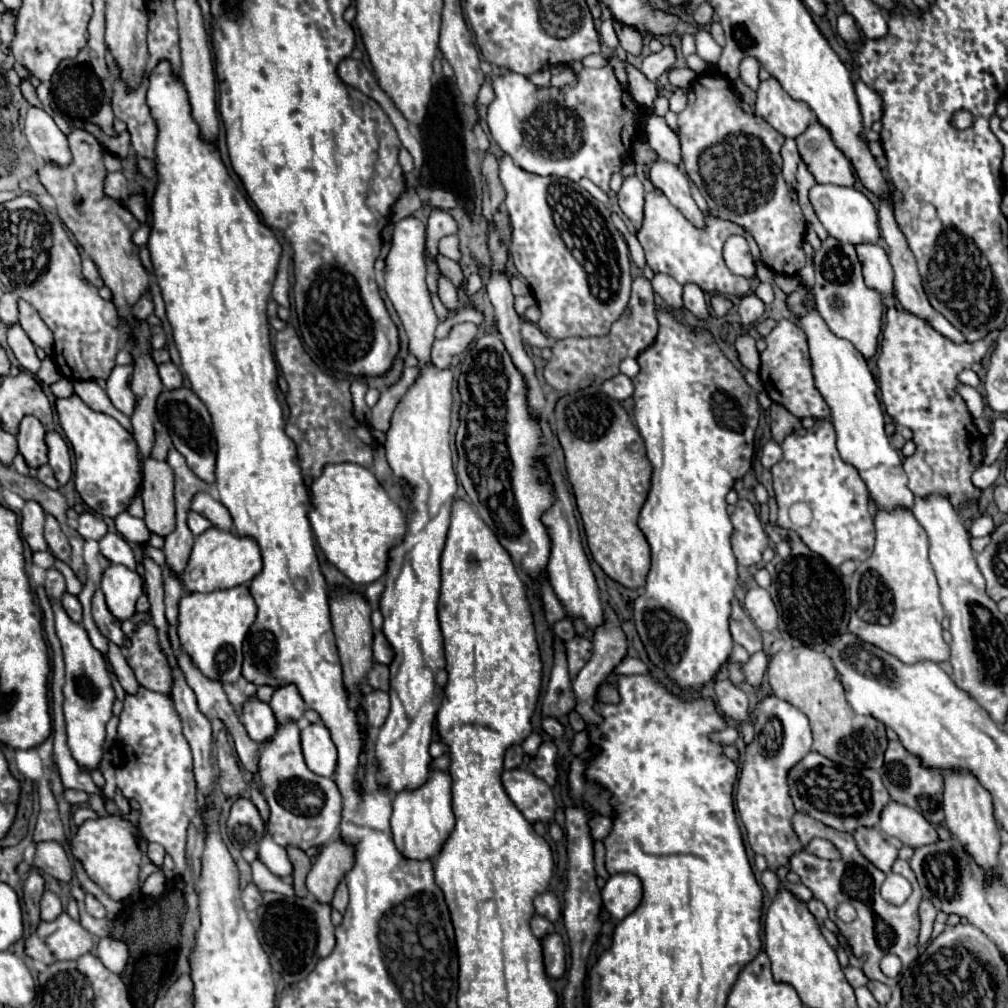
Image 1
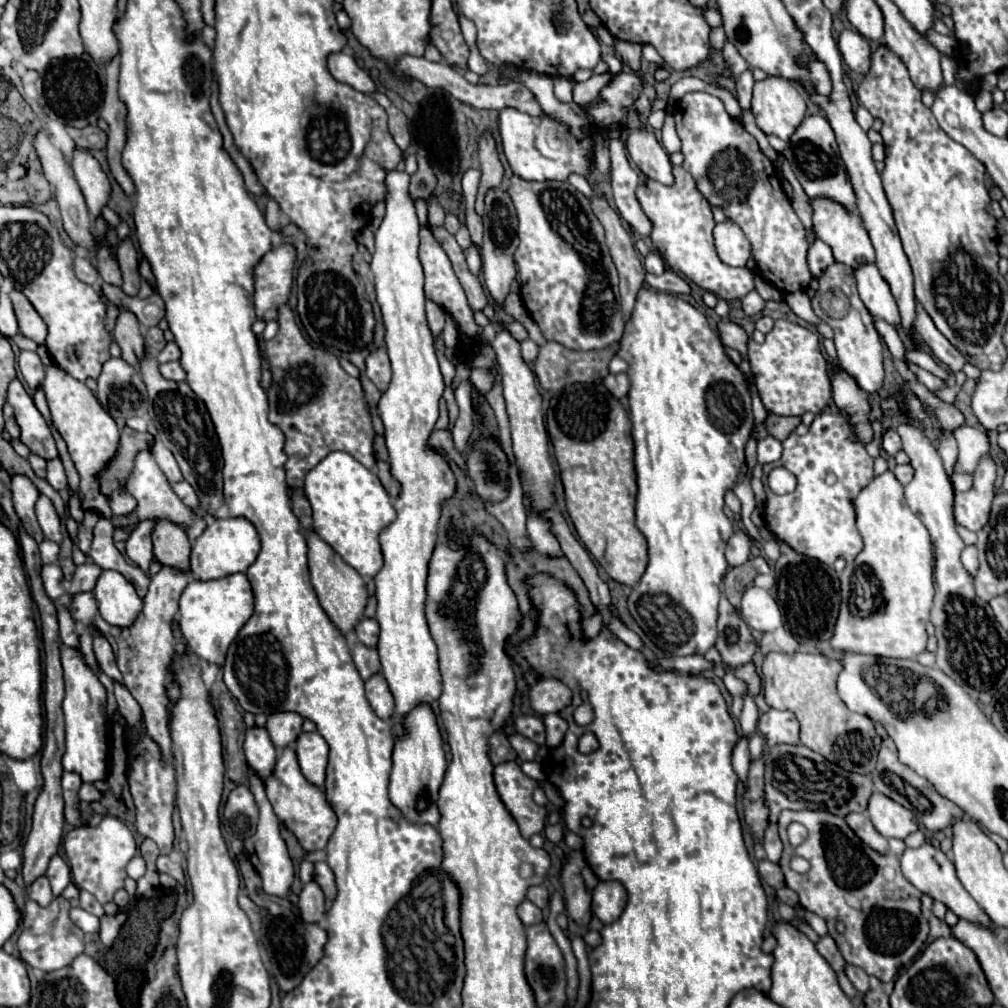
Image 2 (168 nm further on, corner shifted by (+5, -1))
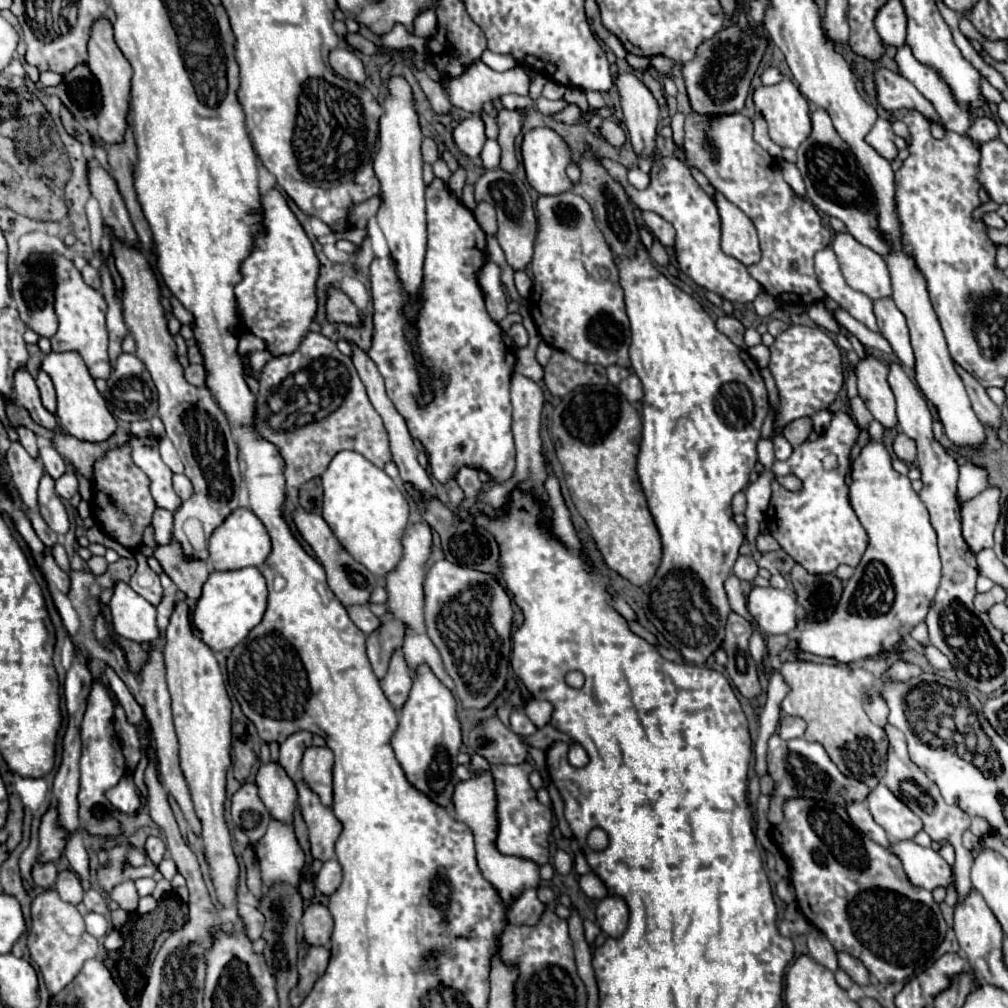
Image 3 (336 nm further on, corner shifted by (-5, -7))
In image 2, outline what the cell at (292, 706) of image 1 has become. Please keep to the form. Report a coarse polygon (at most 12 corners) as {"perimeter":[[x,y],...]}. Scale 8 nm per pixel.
{"perimeter":[[292,711],[272,713],[266,729],[284,749],[302,733],[302,717]]}

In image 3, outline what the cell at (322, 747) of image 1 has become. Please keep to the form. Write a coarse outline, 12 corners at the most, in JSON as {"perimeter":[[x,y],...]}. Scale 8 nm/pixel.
{"perimeter":[[308,747],[302,781],[332,807],[332,763],[328,747]]}

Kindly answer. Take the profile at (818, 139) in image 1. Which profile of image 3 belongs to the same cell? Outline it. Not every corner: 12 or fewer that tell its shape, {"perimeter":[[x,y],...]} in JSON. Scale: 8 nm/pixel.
{"perimeter":[[824,109],[796,163],[806,197],[886,257],[876,197]]}

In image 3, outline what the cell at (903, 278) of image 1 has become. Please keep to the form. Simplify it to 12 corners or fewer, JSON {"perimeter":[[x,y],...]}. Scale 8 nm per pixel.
{"perimeter":[[962,367],[972,409],[994,431],[1002,425],[1002,411],[990,401],[986,389]]}

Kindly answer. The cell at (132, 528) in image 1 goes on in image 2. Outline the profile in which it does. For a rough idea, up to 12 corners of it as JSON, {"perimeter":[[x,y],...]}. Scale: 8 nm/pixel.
{"perimeter":[[150,451],[136,457],[126,481],[138,501],[130,515],[114,515],[116,529],[166,517],[194,541],[206,519],[188,509]]}

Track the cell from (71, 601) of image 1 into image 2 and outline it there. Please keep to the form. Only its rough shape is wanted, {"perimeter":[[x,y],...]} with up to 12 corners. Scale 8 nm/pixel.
{"perimeter":[[56,603],[60,639],[78,647],[76,623],[62,603]]}

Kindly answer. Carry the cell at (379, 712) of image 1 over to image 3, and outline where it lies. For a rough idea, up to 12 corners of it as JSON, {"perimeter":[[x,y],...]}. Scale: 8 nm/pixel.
{"perimeter":[[402,649],[392,653],[380,685],[400,711],[412,687]]}

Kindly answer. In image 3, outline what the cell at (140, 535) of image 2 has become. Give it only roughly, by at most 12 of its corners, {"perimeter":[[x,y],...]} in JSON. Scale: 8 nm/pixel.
{"perimeter":[[158,507],[152,517],[156,541],[172,541],[172,513]]}

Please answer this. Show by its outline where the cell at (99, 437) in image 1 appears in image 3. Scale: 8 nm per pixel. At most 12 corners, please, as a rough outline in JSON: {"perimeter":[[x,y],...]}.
{"perimeter":[[76,351],[42,359],[58,393],[56,417],[98,443],[116,419]]}

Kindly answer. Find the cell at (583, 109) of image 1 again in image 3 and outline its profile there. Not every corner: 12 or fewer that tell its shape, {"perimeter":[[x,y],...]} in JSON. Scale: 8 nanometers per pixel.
{"perimeter":[[544,127],[523,137],[526,179],[540,195],[572,187],[568,145]]}

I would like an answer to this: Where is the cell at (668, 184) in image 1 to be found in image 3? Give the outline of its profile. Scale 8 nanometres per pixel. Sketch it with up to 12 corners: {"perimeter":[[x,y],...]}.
{"perimeter":[[618,73],[624,123],[636,155],[654,155],[658,103],[632,73]]}

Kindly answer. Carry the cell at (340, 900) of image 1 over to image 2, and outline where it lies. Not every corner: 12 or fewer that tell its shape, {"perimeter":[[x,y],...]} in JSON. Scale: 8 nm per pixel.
{"perimeter":[[326,861],[316,863],[316,883],[334,901],[336,881]]}

